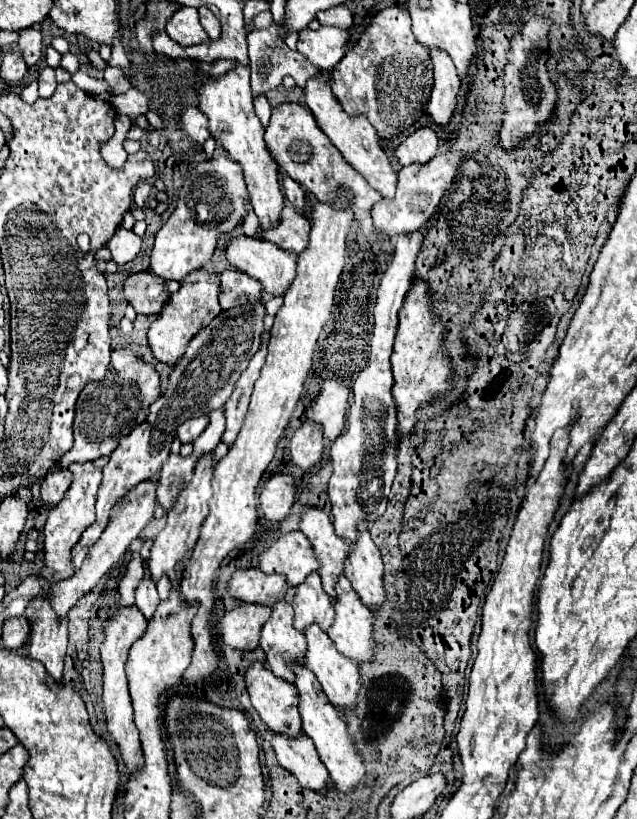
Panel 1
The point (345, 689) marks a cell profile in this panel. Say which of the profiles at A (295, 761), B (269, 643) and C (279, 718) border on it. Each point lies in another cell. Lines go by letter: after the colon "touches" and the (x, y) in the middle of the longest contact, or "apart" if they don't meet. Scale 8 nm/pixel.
A: apart
B: touches (306, 648)
C: apart

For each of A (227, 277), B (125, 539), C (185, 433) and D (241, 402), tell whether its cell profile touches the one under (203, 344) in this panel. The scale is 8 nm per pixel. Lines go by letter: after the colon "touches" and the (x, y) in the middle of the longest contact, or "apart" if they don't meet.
A: touches (251, 301)
B: touches (109, 519)
C: touches (187, 419)
D: touches (240, 375)

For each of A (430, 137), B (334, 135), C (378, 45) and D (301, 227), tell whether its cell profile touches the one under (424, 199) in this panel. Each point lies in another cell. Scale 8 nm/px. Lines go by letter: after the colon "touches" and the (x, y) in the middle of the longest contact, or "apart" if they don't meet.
A: touches (425, 163)
B: touches (395, 189)
C: apart
D: apart

